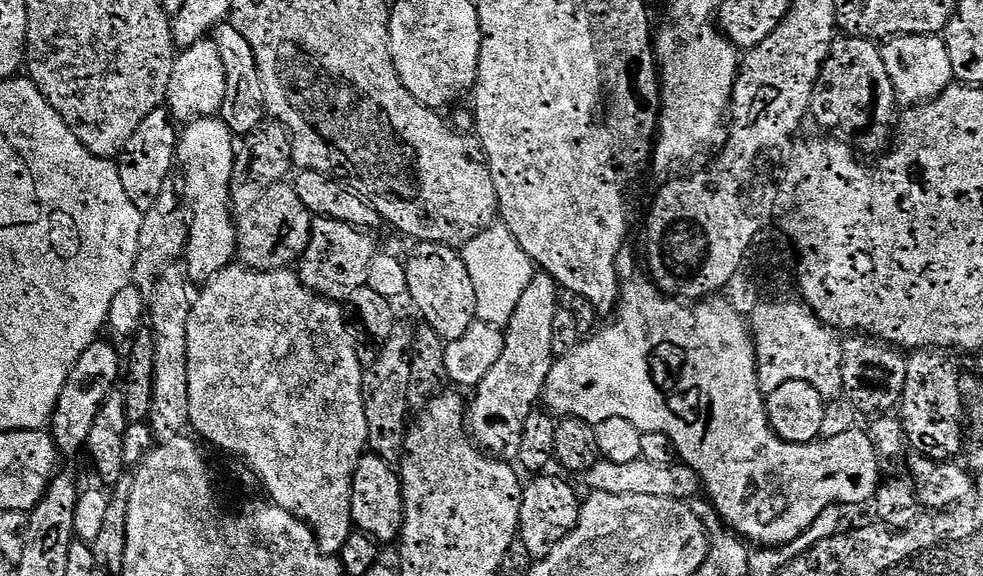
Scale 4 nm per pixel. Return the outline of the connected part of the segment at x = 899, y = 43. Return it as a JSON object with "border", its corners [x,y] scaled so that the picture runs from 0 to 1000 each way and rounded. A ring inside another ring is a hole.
{"border":[[[959,61],[908,63],[894,78],[897,120],[905,132],[909,156],[921,182],[931,184],[959,163],[969,144],[966,94]]]}

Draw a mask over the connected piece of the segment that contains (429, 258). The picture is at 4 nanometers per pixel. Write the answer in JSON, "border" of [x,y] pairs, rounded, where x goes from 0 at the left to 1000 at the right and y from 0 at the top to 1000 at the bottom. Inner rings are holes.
{"border":[[[424,422],[417,448],[413,451],[414,493],[416,519],[419,517],[428,545],[434,554],[434,564],[442,571],[449,592],[458,594],[470,587],[477,569],[485,557],[485,512],[478,484],[477,469],[469,439],[455,424]]]}

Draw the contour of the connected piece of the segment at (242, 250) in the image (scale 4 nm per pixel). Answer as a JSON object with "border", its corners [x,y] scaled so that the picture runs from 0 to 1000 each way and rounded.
{"border":[[[296,318],[277,319],[256,363],[243,377],[240,392],[240,443],[243,457],[257,472],[288,472],[309,443],[316,417],[317,370],[307,358]]]}

